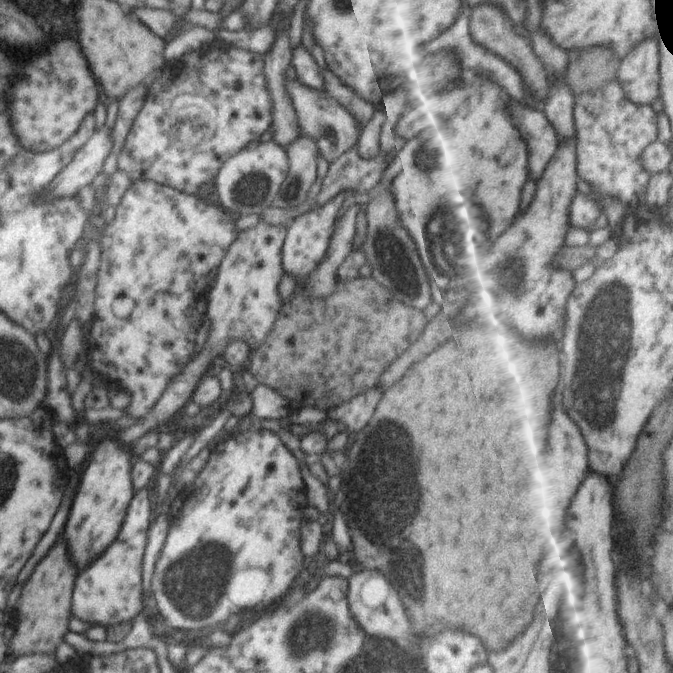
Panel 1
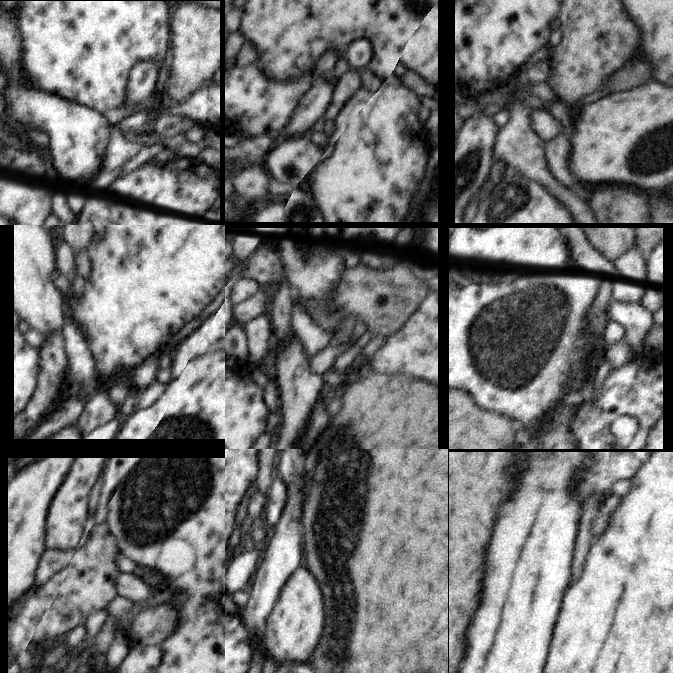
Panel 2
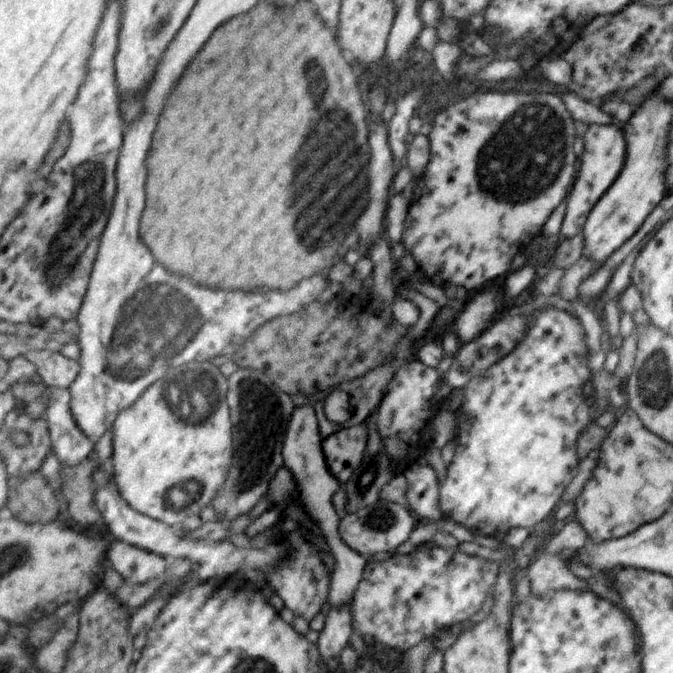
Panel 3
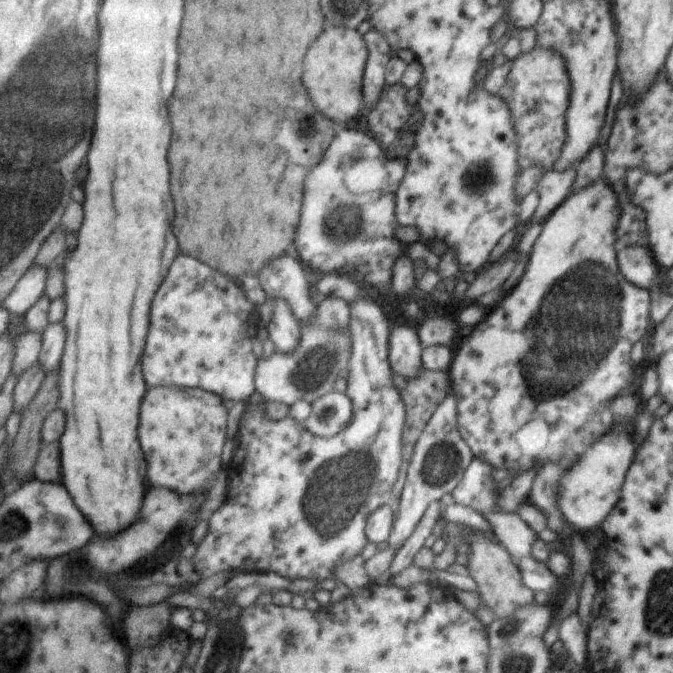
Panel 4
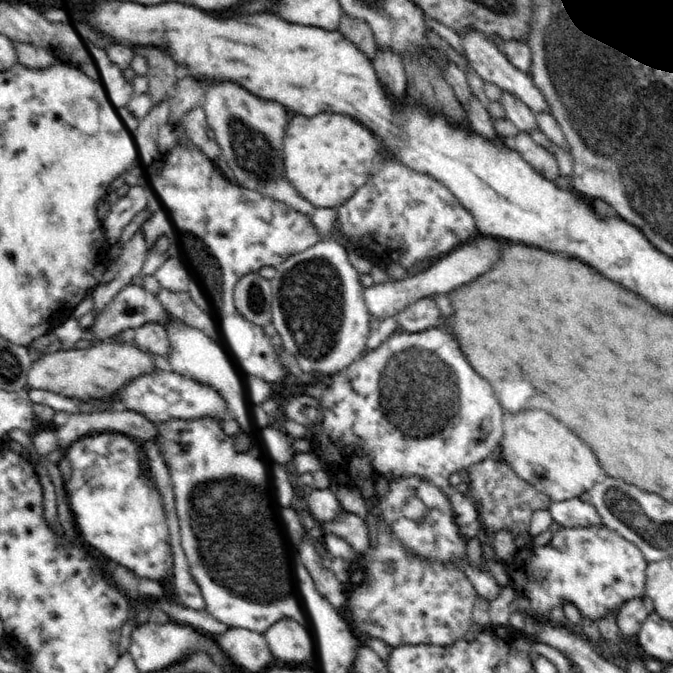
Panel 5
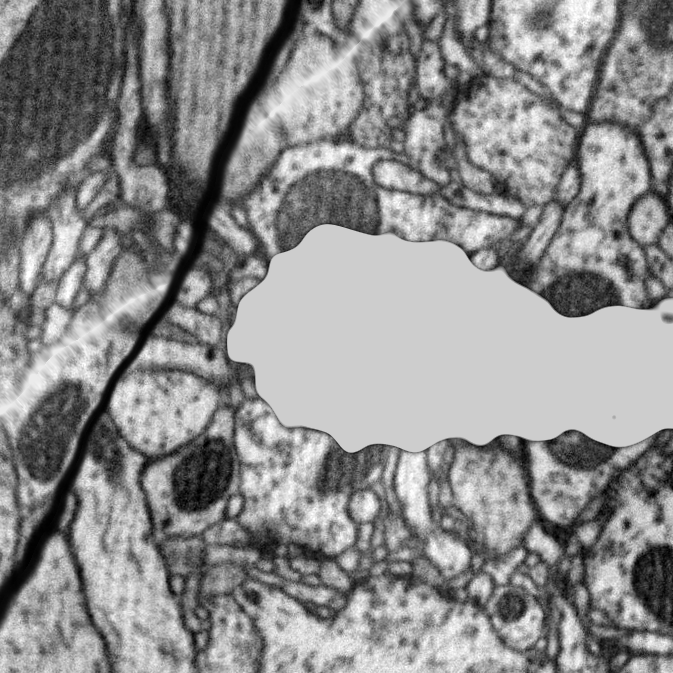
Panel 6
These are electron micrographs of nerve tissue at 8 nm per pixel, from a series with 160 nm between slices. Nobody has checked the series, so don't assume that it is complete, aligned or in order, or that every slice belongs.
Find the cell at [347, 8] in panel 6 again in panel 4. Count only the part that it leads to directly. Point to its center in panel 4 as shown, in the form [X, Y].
[380, 55]

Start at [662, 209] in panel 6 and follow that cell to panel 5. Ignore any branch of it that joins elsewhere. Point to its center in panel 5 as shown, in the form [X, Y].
[287, 640]

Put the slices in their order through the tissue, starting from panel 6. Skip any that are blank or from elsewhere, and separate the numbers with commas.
6, 5, 4, 2, 3, 1

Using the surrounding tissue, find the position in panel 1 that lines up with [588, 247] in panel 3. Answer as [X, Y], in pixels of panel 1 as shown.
[117, 498]

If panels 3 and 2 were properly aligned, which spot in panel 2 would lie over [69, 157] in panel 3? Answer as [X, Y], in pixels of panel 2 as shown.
[601, 515]

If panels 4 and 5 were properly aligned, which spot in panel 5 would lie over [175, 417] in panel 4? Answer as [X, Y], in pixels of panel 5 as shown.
[332, 159]

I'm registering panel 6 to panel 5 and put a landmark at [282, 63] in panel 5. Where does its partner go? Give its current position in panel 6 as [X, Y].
[106, 495]

